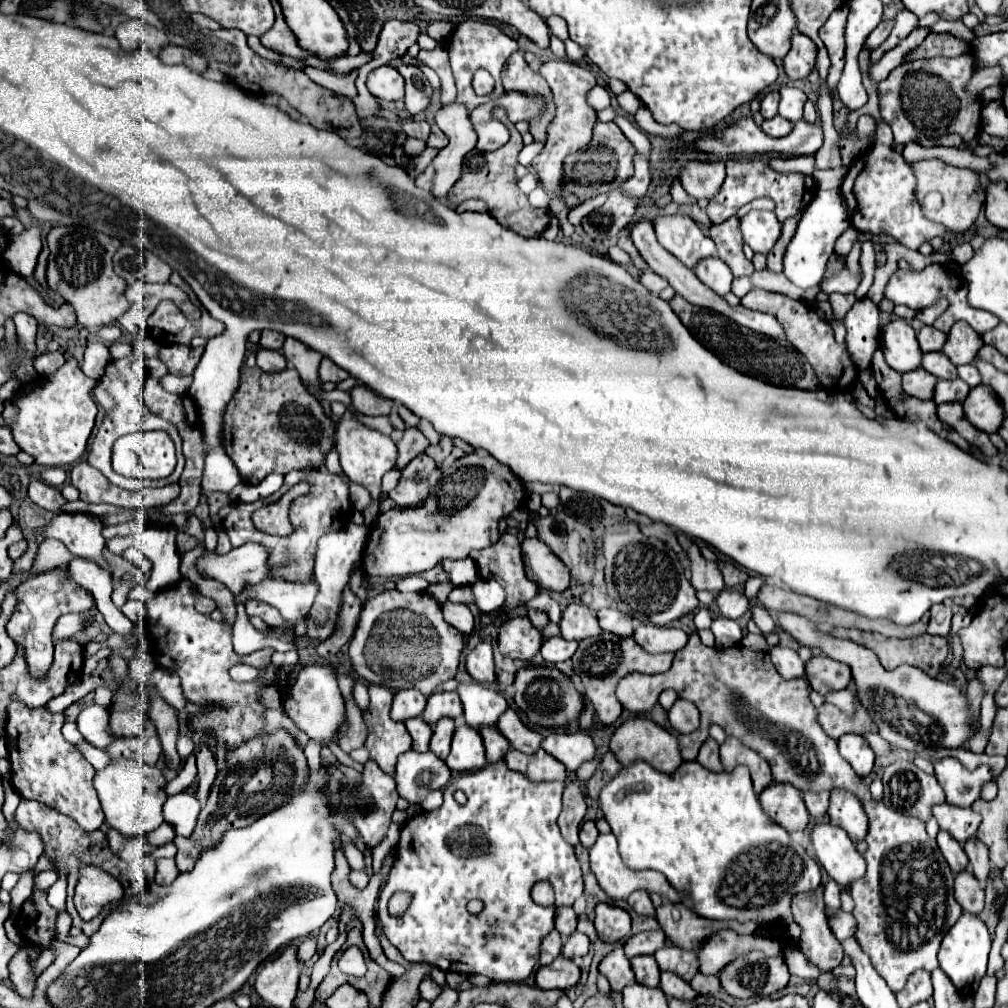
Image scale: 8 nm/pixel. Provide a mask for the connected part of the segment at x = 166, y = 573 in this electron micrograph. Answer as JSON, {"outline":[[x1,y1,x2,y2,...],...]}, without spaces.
{"outline":[[145,527,133,543,147,559,153,561,153,571,145,587,149,591,161,591,181,579,179,553,175,549,175,531,161,527]]}

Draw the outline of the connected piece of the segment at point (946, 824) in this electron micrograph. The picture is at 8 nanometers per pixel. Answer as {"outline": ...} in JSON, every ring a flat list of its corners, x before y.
{"outline":[[949,803,935,805,933,817,937,819,939,827,943,831,951,833,951,837,955,837,959,843,965,843,969,837,973,837,981,823,981,817,977,813,973,813,973,809,955,807]]}

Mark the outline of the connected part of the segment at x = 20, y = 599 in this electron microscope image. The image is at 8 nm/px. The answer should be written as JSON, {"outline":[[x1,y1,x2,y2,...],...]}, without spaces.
{"outline":[[53,569,35,577,29,577,27,581,23,581,17,589,15,589,15,597,17,597,17,605,15,611,11,615,11,619,7,621,5,629,7,635,23,647,25,653,25,661,31,669,32,677,35,679,43,678,47,673,51,661,53,661,53,643,51,643,51,631,55,621,63,615,63,613,81,613,91,609,93,605,93,597,89,591,85,591,83,587,79,587,77,583,73,583,67,577,67,571,61,569]]}

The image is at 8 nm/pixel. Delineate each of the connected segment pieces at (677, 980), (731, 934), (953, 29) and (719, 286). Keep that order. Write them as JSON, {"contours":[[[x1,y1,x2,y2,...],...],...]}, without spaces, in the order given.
{"contours":[[[669,971,661,973,659,987,667,997,675,997,675,999,683,999,683,1001,693,1001,693,997,697,997,697,993,691,989,691,985,687,981,683,981,681,977,677,977,675,973,669,973]],[[723,929,711,935,701,947,699,955,699,971,705,975,717,975,733,957,741,953,749,953,753,949,763,951,765,955,781,955,783,943,773,937,763,935,739,935,733,929]],[[939,20,931,26,930,32,951,33,952,35,971,42,975,35,973,31,967,28,962,21,943,21]],[[707,257,705,261,699,261,693,273,717,295,725,297,727,293,731,293,731,281,733,281,731,269,719,257]]]}

